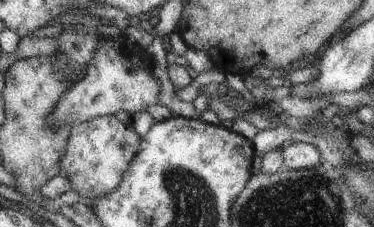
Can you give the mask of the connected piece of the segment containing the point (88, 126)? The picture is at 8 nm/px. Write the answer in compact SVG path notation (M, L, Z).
M115 116L96 117L74 125L68 135L64 156L60 161L60 176L67 178L82 200L111 193L122 182L127 166L134 160L140 135L125 126Z

